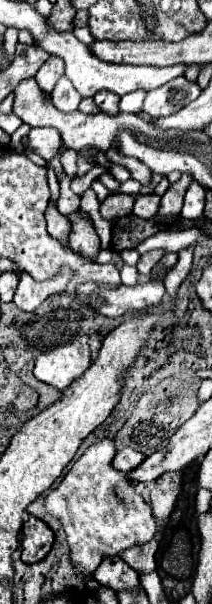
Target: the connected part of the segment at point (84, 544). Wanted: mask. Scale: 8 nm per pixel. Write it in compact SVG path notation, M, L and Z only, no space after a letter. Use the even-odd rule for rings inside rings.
M106 437L106 439L100 439L100 441L92 443L72 463L70 471L64 475L60 485L56 489L48 491L48 495L44 497L46 511L62 523L62 527L68 535L70 563L72 563L72 567L78 569L76 577L82 577L82 579L94 579L94 569L98 569L98 565L102 563L102 557L120 557L122 551L126 551L134 545L142 545L156 535L156 525L154 525L154 519L152 519L150 505L134 489L134 483L126 477L126 473L114 469L114 465L112 465L114 453L116 453L116 445L114 445L112 437Z

